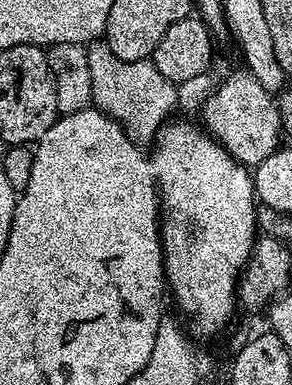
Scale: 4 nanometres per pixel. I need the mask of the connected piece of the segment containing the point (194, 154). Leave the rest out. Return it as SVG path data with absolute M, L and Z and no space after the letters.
M167 122L154 133L155 153L149 163L157 177L159 198L159 245L163 248L163 274L169 296L191 316L191 324L203 336L215 336L237 309L240 276L257 239L255 232L255 182L252 173L208 136L202 127Z

